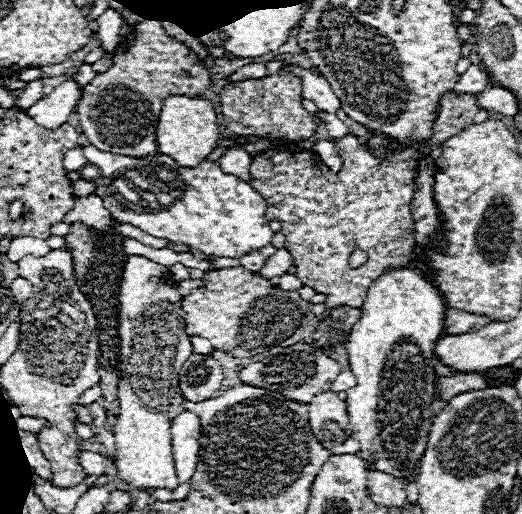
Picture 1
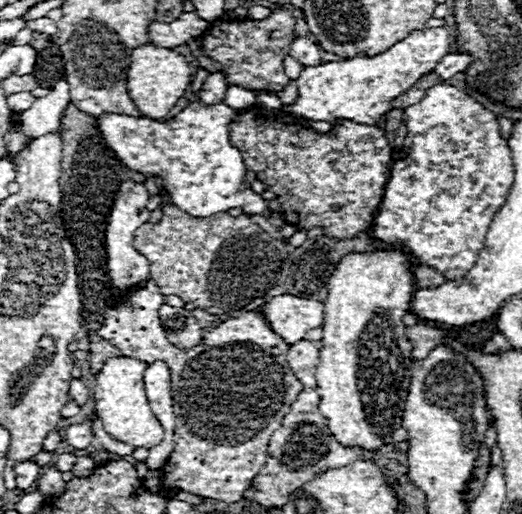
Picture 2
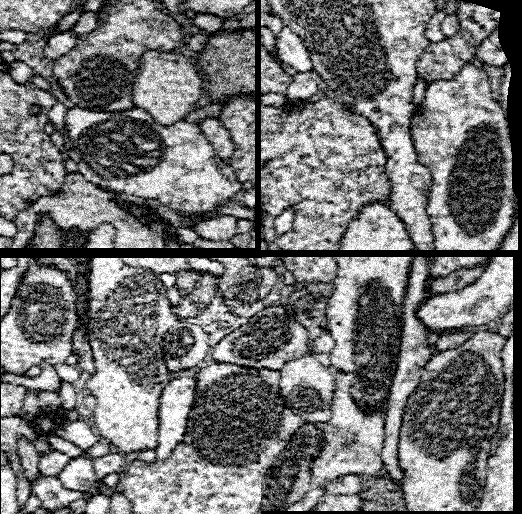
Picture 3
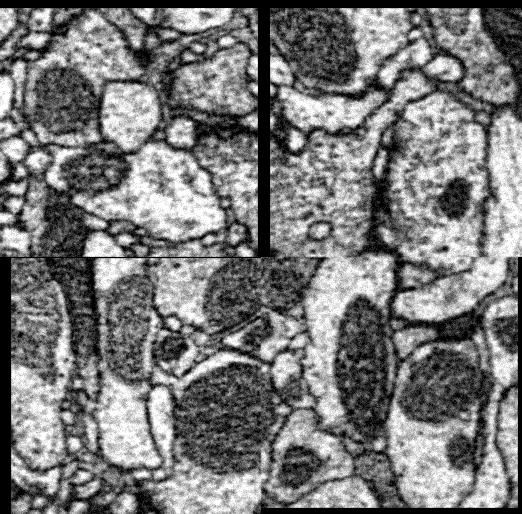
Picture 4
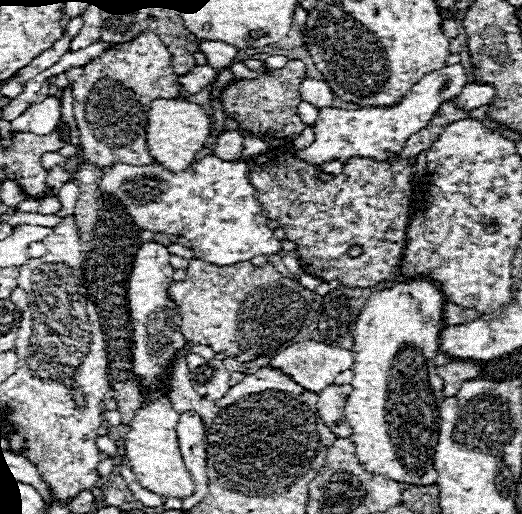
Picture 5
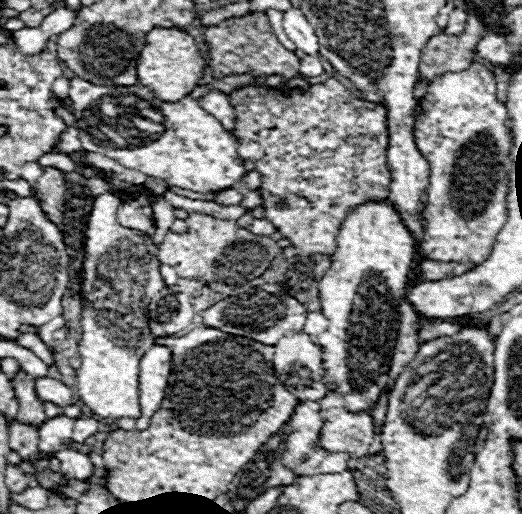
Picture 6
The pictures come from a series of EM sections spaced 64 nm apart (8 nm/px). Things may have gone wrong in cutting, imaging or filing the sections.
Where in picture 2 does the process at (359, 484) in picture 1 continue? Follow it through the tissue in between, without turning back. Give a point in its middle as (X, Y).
(303, 448)

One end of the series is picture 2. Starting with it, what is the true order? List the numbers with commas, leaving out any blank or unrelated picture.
2, 5, 4, 1, 6, 3

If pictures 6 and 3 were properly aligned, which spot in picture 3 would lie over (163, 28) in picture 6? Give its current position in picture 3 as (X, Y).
(154, 52)

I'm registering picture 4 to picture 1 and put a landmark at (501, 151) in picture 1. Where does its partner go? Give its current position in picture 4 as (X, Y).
(458, 113)

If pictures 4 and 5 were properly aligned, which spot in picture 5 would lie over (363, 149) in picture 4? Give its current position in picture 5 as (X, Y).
(400, 169)

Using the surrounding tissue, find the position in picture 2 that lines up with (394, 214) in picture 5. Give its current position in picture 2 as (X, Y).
(373, 172)

